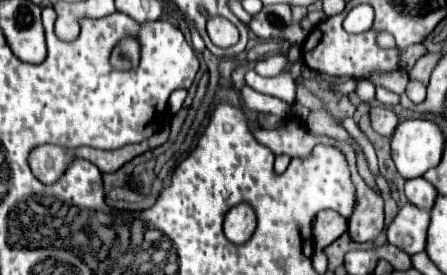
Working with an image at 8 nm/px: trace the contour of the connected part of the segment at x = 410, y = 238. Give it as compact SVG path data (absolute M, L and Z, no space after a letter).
M405 204L387 228L387 240L407 254L423 252L429 220L431 214L427 210L415 208L413 204Z

